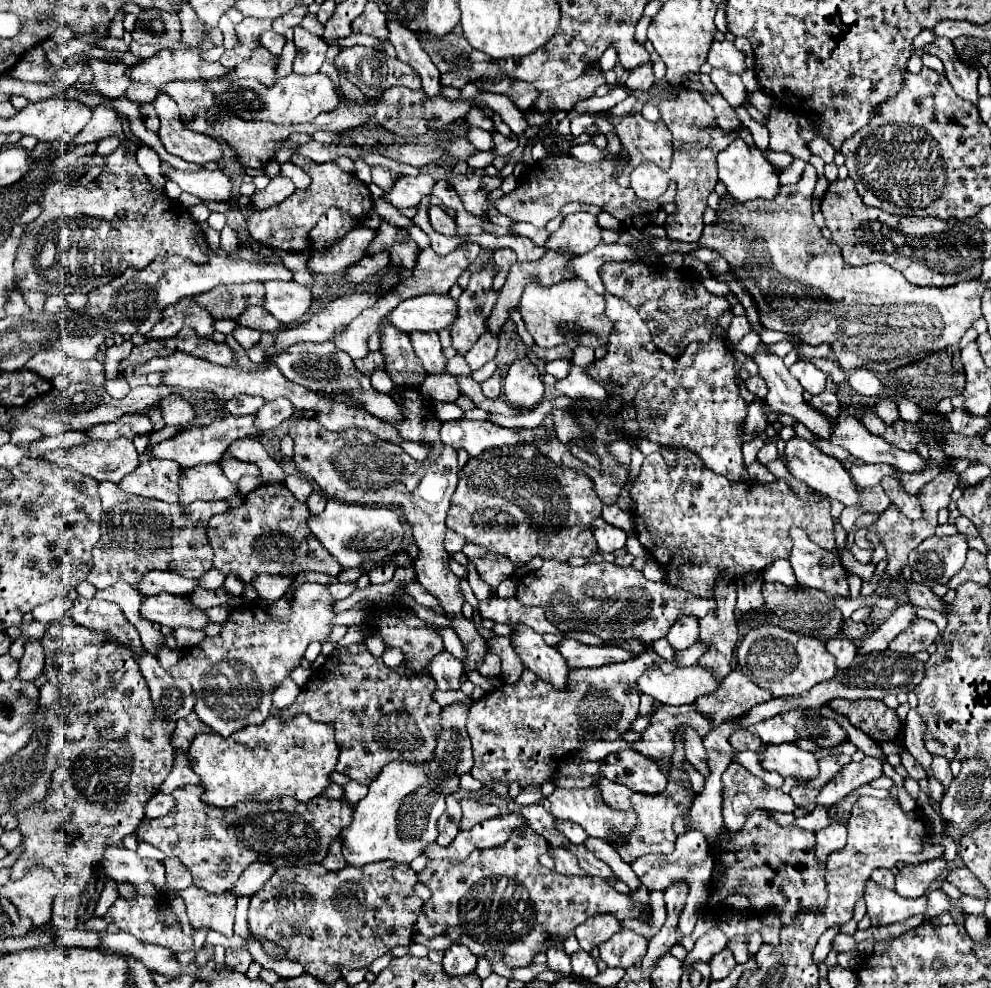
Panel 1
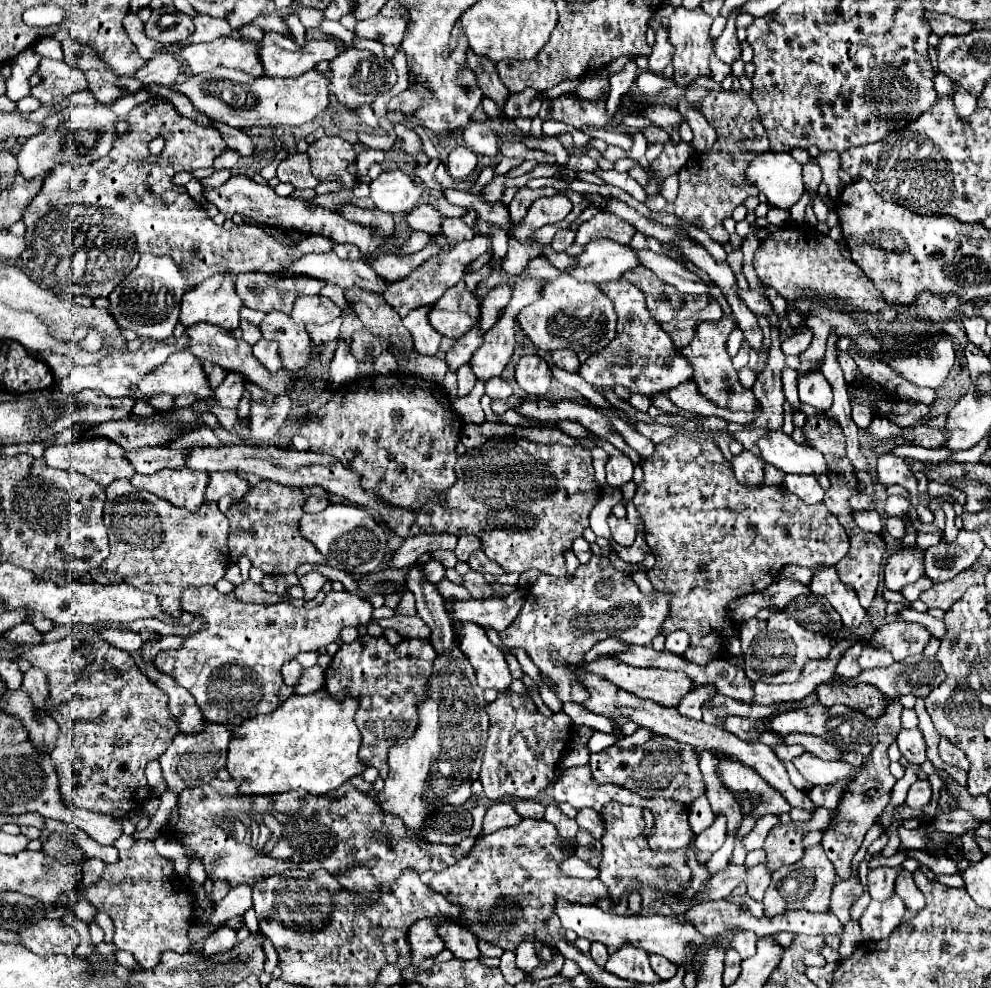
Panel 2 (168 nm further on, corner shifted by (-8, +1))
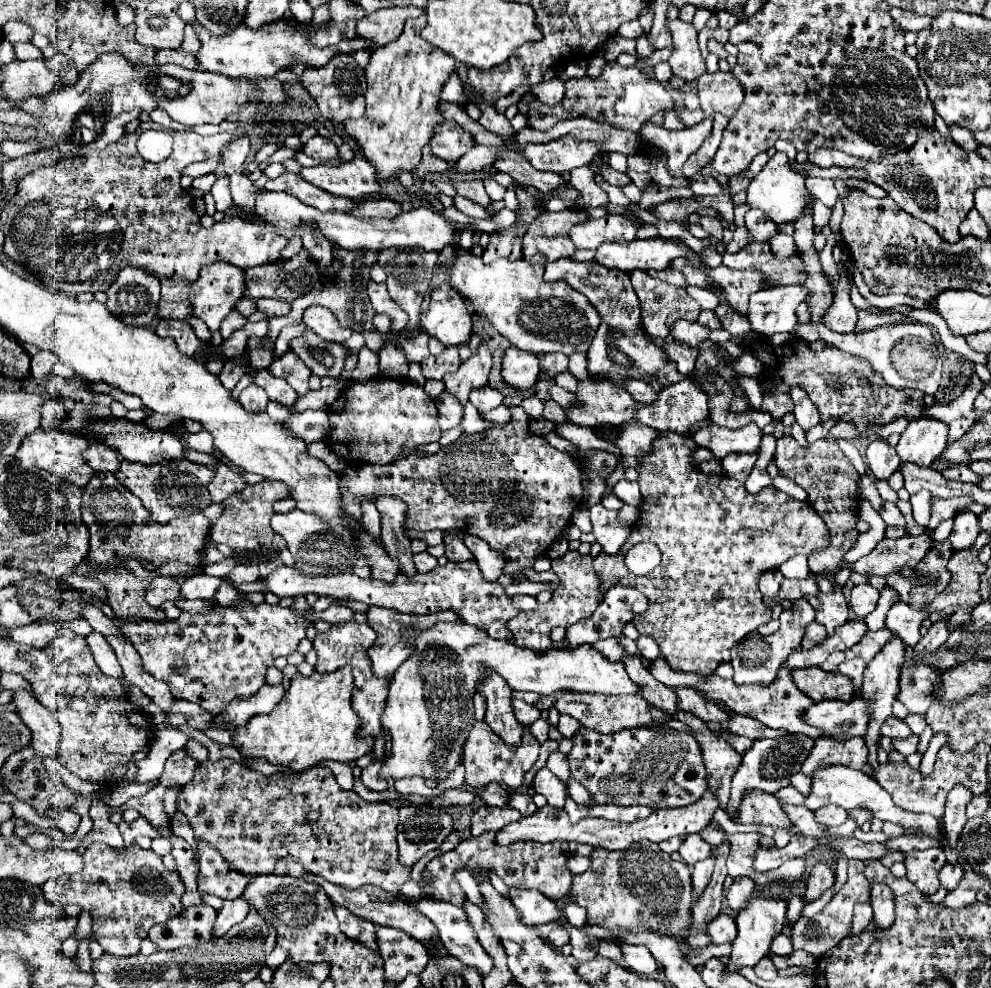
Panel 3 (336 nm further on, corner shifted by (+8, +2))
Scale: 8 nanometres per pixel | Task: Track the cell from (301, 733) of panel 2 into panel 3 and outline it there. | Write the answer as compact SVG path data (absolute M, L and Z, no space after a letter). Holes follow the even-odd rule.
M348 666L338 668L336 672L330 672L330 674L320 674L316 670L310 676L296 674L284 698L280 700L280 704L270 714L252 716L246 726L234 732L234 742L240 746L240 752L244 758L266 756L268 762L288 766L296 772L302 772L322 760L336 760L336 762L346 762L346 764L356 762L360 756L364 756L366 752L374 748L374 738L360 736L360 718L352 710L352 704L350 704L352 688L354 688L354 680L352 680L352 670Z

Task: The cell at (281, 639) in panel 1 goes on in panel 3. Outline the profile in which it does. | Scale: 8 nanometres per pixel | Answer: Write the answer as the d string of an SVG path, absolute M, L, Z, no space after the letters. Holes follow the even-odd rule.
M264 602L258 608L222 608L214 604L210 614L182 612L174 622L128 622L120 630L128 632L142 658L142 668L156 680L167 682L174 698L197 703L217 715L234 698L258 692L264 686L266 668L278 656L296 650L308 624L310 620L298 618L290 608Z

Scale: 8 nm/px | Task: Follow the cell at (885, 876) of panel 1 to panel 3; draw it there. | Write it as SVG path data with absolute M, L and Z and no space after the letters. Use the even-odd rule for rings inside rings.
M850 860L848 862L848 882L832 896L832 900L814 916L808 920L810 926L806 926L804 922L796 922L792 926L792 946L794 950L804 950L816 958L824 956L824 952L828 952L830 948L834 948L836 944L840 944L840 940L848 938L852 934L852 908L856 902L868 902L870 900L870 884L864 878L864 862L860 860Z

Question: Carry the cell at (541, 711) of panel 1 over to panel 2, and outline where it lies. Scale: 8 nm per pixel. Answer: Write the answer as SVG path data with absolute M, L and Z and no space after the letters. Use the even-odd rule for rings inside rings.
M498 693L496 701L486 703L484 709L490 719L484 763L478 773L484 795L492 801L502 797L536 797L552 783L552 767L570 741L572 719L564 711L546 717L528 693Z

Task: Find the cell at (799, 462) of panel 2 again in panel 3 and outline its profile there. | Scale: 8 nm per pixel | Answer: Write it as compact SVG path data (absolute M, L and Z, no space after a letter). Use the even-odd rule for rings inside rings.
M710 422L708 426L702 426L692 432L692 440L696 440L696 446L708 448L718 460L722 460L724 456L732 452L736 454L758 452L760 438L762 438L762 430L756 424L730 430L730 428L716 426L714 422Z

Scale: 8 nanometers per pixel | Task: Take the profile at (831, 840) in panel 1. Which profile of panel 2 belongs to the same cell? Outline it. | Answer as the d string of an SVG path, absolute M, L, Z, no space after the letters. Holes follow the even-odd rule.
M818 843L818 845L806 847L802 861L798 861L790 867L782 867L772 875L772 881L762 899L764 913L768 919L772 919L786 911L814 911L814 913L822 911L830 905L830 893L832 893L832 887L836 881L838 881L836 871L830 865L828 857L824 857L822 845Z

